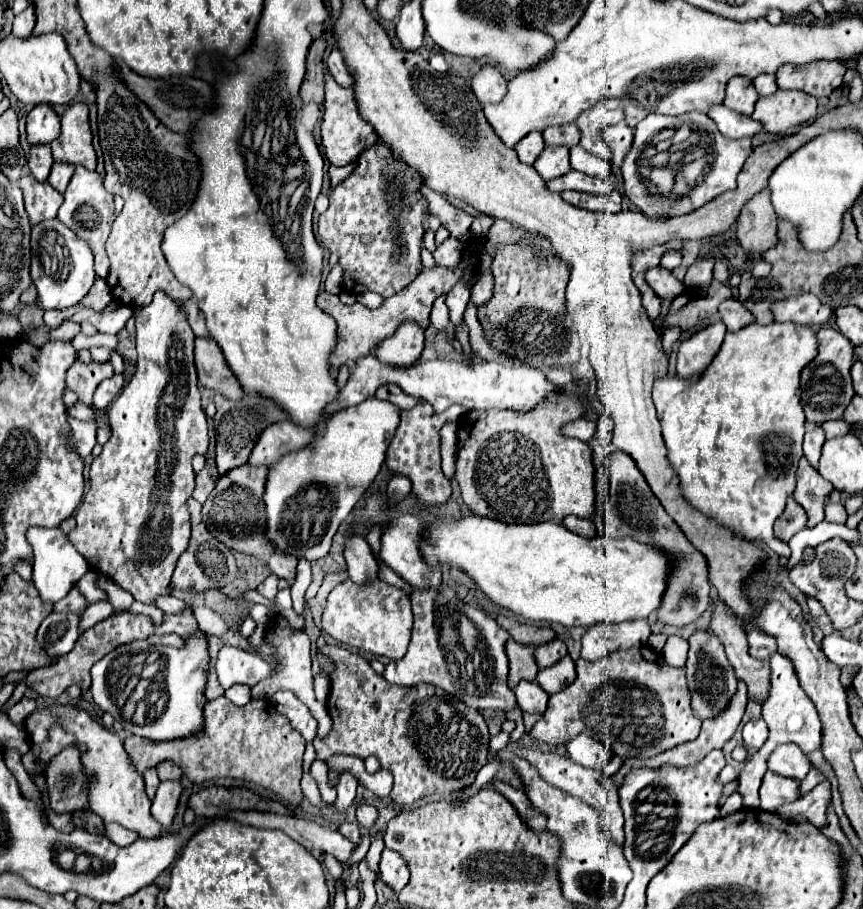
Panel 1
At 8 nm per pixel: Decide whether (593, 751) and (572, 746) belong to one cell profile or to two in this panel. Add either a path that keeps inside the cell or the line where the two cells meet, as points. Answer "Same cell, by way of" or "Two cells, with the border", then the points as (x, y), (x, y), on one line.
Same cell, by way of (583, 747)

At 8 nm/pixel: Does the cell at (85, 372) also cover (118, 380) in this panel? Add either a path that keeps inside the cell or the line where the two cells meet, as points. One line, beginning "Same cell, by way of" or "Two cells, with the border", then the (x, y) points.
Two cells, with the border (92, 406), (93, 395), (96, 389), (98, 388), (98, 385), (102, 381), (105, 381), (106, 379), (113, 377), (115, 374)

